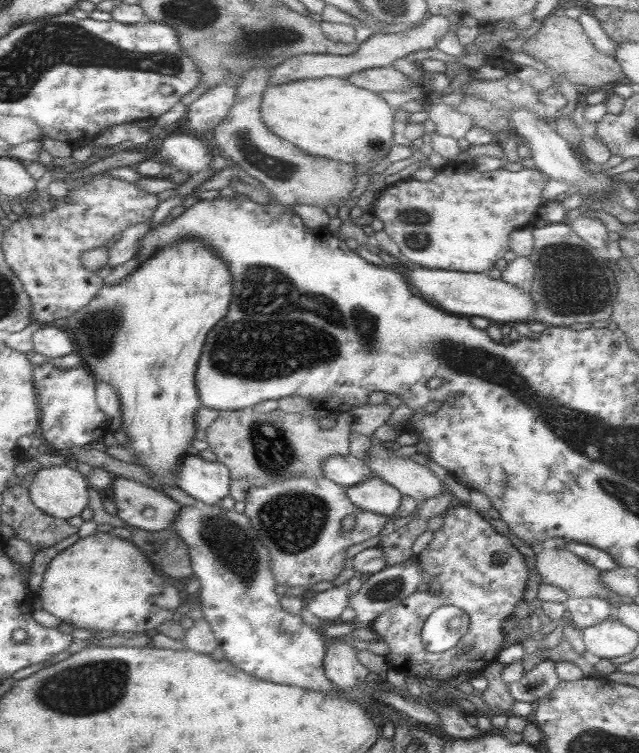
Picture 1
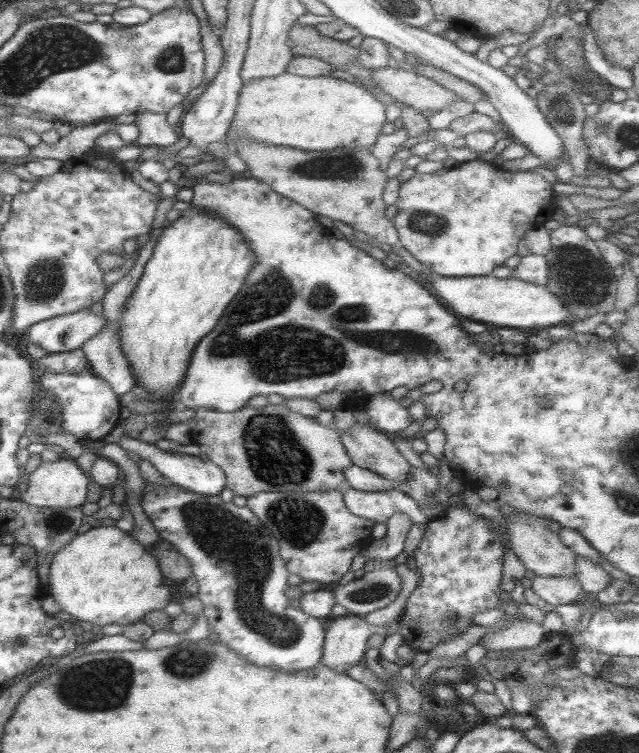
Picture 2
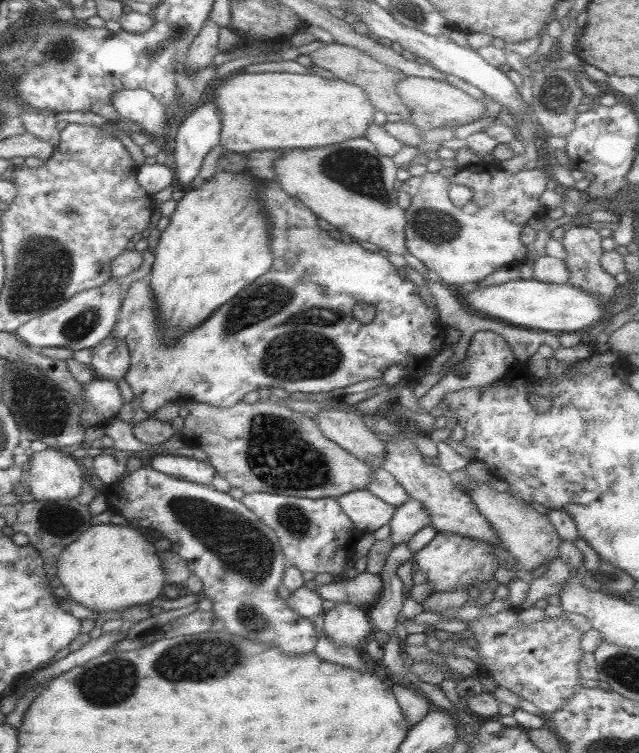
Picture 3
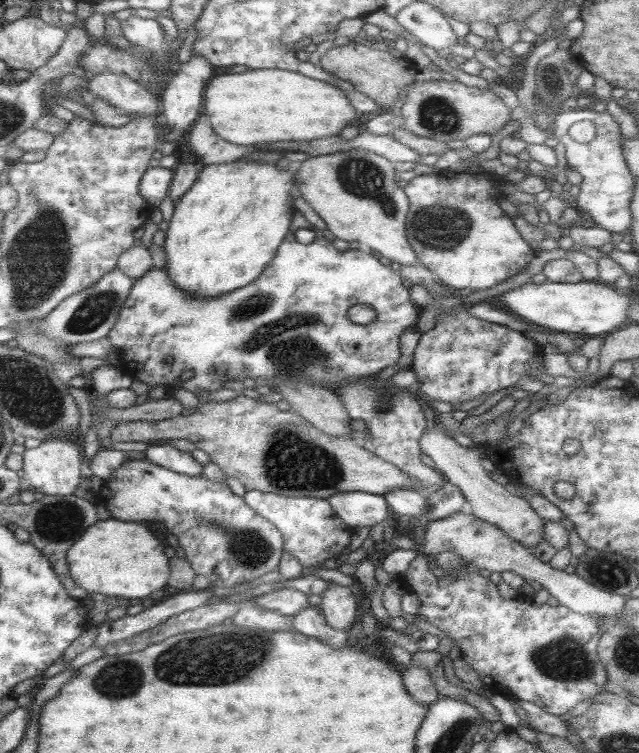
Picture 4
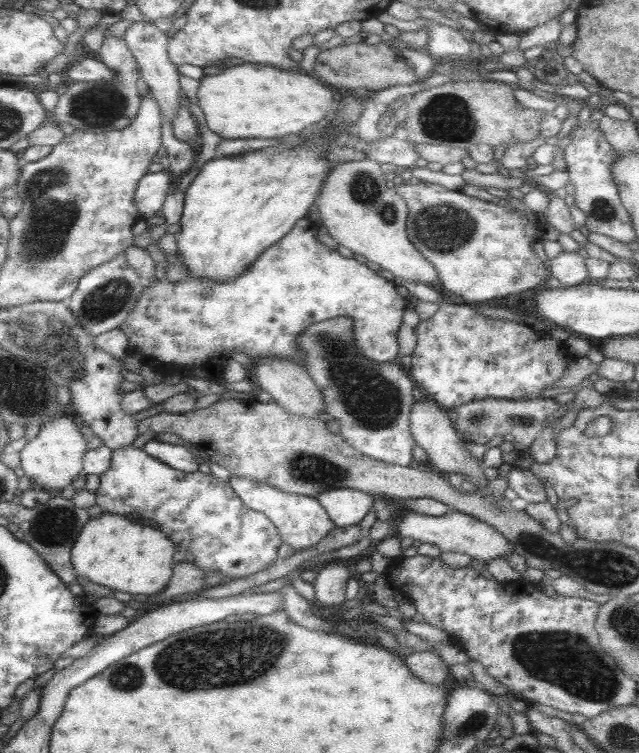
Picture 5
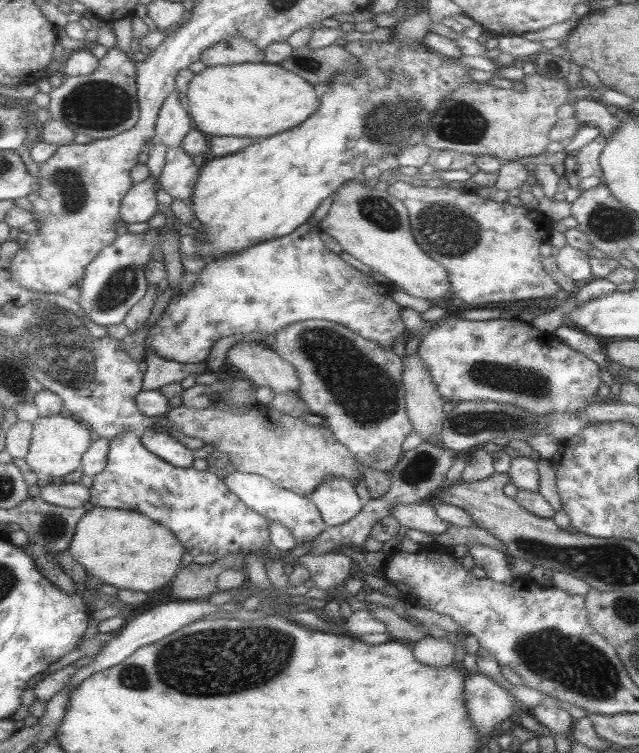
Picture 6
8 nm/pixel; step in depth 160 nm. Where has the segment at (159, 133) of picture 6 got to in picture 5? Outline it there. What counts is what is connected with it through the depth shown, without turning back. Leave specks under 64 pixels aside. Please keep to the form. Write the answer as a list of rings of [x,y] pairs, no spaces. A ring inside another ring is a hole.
[[[133,21],[125,27],[122,40],[136,62],[138,74],[141,76],[139,80],[154,98],[161,116],[167,117],[171,123],[178,107],[180,88],[179,73],[177,73],[176,66],[169,60],[165,52],[168,40],[167,35],[159,31],[153,24]]]

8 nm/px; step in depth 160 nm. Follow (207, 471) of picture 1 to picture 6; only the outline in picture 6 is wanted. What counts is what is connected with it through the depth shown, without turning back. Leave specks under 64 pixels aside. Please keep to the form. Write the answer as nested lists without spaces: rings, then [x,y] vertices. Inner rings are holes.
[[[147,429],[140,436],[140,441],[147,450],[151,451],[151,454],[171,463],[171,466],[179,468],[192,466],[194,459],[192,450],[185,447],[180,441],[173,439],[167,432]]]

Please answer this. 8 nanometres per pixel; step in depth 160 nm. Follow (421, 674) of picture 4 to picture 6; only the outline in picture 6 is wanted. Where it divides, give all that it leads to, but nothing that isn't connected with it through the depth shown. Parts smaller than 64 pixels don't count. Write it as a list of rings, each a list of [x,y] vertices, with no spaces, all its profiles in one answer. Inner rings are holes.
[[[430,635],[421,637],[411,646],[414,659],[425,666],[441,667],[453,664],[454,646],[446,637],[433,638]]]

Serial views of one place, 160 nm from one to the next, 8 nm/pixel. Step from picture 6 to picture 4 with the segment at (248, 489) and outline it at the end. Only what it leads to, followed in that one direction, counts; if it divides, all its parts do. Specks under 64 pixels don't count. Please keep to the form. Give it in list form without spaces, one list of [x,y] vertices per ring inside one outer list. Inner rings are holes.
[[[246,490],[242,499],[280,532],[282,552],[296,558],[302,568],[320,566],[325,560],[339,556],[355,530],[337,518],[326,499],[279,496],[259,490]]]

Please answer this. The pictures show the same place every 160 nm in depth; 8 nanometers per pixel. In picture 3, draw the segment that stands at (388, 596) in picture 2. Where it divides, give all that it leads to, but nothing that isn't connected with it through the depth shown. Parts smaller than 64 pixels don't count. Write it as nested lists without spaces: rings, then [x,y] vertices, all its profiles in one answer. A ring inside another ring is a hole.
[[[363,571],[345,582],[315,586],[313,580],[305,581],[303,586],[314,590],[322,600],[331,600],[336,604],[346,602],[359,608],[370,607],[382,593],[382,580],[379,574]]]

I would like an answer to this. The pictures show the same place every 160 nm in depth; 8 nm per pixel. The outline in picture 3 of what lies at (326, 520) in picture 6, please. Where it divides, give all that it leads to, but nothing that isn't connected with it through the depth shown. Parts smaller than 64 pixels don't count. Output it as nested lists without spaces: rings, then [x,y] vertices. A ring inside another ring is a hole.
[[[365,488],[341,494],[336,501],[354,528],[361,532],[373,532],[388,524],[396,511],[396,506],[375,498]]]

